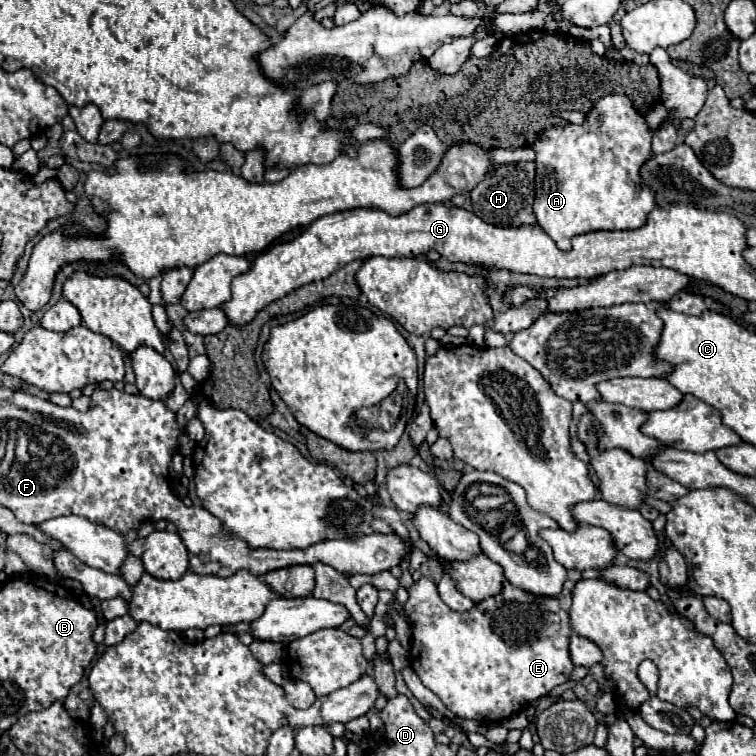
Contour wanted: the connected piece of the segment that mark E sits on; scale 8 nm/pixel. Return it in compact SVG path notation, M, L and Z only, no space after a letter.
M422 577L412 585L402 611L412 619L410 667L416 671L424 687L436 693L442 703L462 719L476 719L482 723L506 719L530 701L546 695L556 685L566 683L574 671L568 647L572 627L558 597L540 597L504 581L498 595L478 601L470 611L458 613L440 599L436 585L428 577Z

